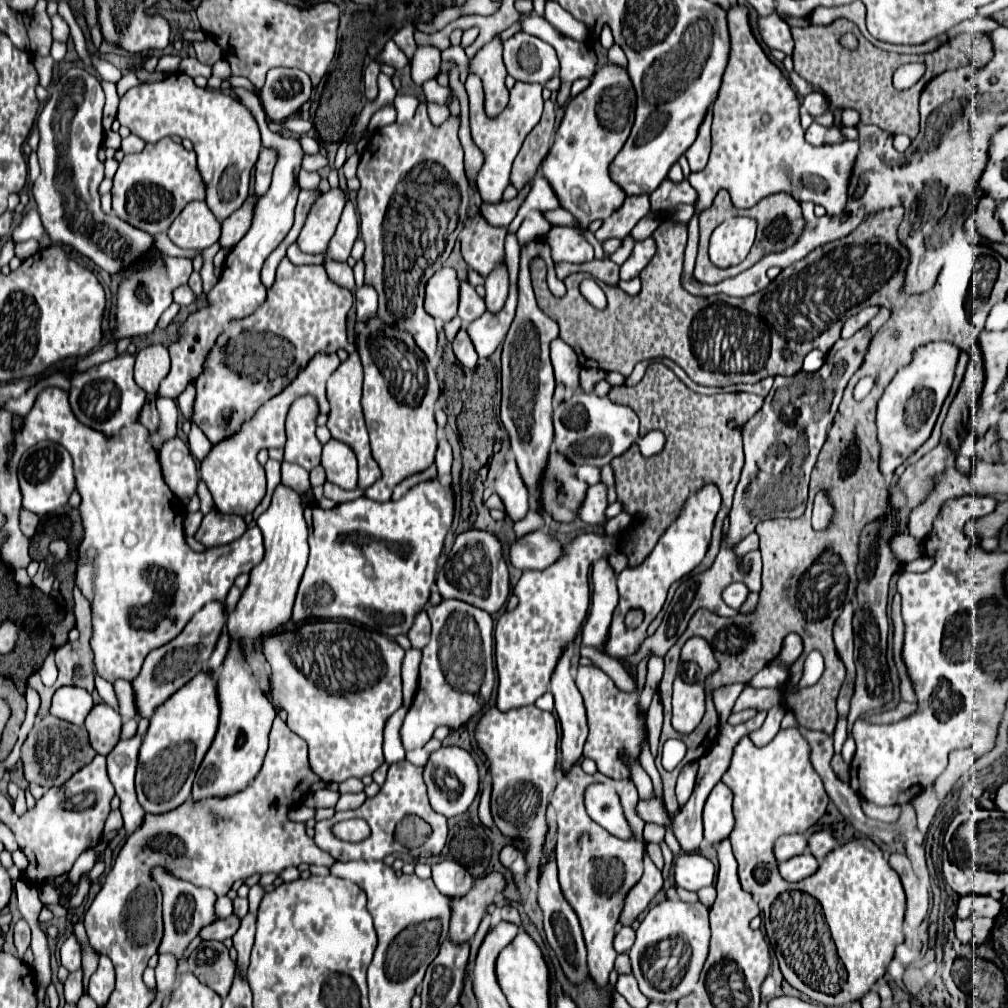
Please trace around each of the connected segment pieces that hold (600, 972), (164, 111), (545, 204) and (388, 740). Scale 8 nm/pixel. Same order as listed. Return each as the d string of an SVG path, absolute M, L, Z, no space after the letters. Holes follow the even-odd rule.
M576 764L570 774L566 774L554 794L552 794L552 806L556 810L556 820L558 820L558 844L556 844L556 860L558 860L558 874L560 874L560 886L566 896L566 900L572 904L574 912L580 918L580 926L584 932L584 942L588 948L588 972L590 978L594 980L596 988L606 988L608 986L608 976L614 970L614 960L616 960L616 950L612 946L614 934L616 934L616 924L618 916L624 904L626 892L640 880L643 875L644 848L643 828L645 822L636 812L638 804L638 790L630 778L626 780L612 780L612 786L618 790L624 814L628 818L628 823L634 831L635 836L630 840L620 840L612 836L600 825L595 823L587 814L584 808L584 792L586 786L594 782L606 782L610 780L600 772L588 775L580 764ZM598 860L608 864L610 860L618 860L622 868L598 868Z
M174 72L162 82L130 88L120 100L116 118L144 142L158 142L166 136L192 140L198 156L198 170L206 184L206 204L218 220L226 220L248 198L250 172L260 150L260 130L254 114L240 98L232 98L220 90L200 88L188 74ZM228 166L234 166L234 180L230 180L228 186L220 186L220 178Z
M538 174L538 176L534 178L532 190L530 190L526 202L520 205L516 220L512 220L512 224L508 226L508 232L514 232L514 230L520 226L520 222L522 222L522 218L524 218L524 212L526 212L526 210L532 210L532 208L538 208L538 210L542 210L542 212L562 208L562 206L560 206L560 200L558 200L558 196L556 196L556 192L554 192L554 188L550 186L550 182L548 182L542 174Z
M402 706L386 722L386 728L384 728L384 758L386 758L388 764L400 762L406 756L406 750L404 750L402 738L400 738L400 728L402 728L404 716L406 716L406 708Z

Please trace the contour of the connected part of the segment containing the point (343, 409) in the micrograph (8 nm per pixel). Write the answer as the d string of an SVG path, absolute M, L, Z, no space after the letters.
M350 354L348 360L344 360L334 374L328 380L328 402L330 402L330 414L328 414L328 430L332 434L332 438L338 438L340 442L348 444L356 458L358 458L358 488L366 490L368 486L372 486L380 476L382 470L378 466L378 462L372 458L370 454L370 444L368 444L368 430L364 424L364 416L362 416L362 408L360 408L360 396L362 396L362 364L358 354Z

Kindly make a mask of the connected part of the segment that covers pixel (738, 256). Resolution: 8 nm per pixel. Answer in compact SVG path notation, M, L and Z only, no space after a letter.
M736 216L722 222L710 238L710 260L718 268L730 268L740 264L754 244L754 234L754 218Z

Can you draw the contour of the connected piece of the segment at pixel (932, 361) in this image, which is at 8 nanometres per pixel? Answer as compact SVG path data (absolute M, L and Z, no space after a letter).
M930 342L914 350L912 362L898 370L894 380L884 390L878 402L878 440L882 444L880 472L884 476L894 474L894 470L918 448L922 446L934 428L940 408L954 382L956 364L960 358L960 348L950 342Z

